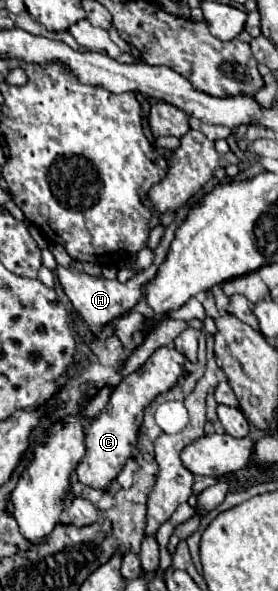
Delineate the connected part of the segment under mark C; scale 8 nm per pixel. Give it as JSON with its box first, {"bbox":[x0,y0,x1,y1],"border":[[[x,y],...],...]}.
{"bbox":[78,346,186,490],"border":[[[164,346],[156,350],[148,362],[134,374],[126,376],[110,394],[110,400],[106,408],[100,412],[98,418],[92,420],[88,432],[86,432],[86,454],[78,464],[78,480],[90,488],[100,488],[106,490],[110,482],[118,476],[118,472],[124,468],[126,460],[134,456],[136,452],[136,442],[138,442],[138,428],[142,426],[142,416],[146,406],[152,404],[152,400],[158,394],[168,392],[178,378],[184,374],[184,362],[186,358],[174,348],[174,346]]]}

